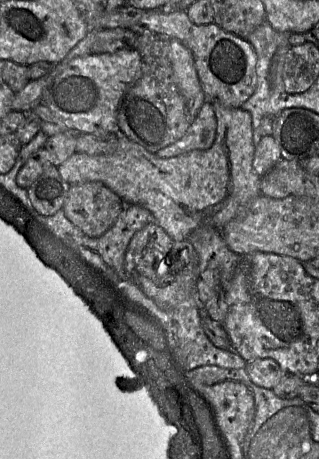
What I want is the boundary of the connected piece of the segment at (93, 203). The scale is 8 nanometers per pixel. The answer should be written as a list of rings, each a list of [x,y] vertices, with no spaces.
[[[91,181],[70,186],[63,211],[89,237],[100,237],[117,220],[126,203],[109,187]]]

